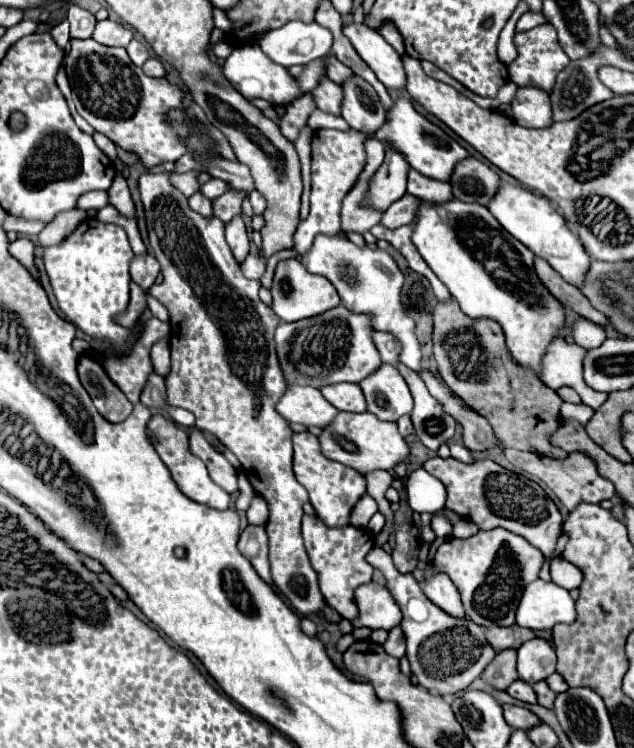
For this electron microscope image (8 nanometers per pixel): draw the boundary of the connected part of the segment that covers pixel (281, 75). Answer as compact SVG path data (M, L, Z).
M241 45L235 47L231 51L231 55L225 59L223 63L223 75L227 77L227 81L245 97L245 99L265 99L271 105L287 105L293 99L297 99L301 95L297 81L287 73L287 69L283 69L281 65L275 65L263 51L259 45Z

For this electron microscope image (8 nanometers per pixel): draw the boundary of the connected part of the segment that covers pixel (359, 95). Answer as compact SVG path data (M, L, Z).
M351 75L343 85L341 117L351 129L363 133L375 133L385 123L385 109L375 93L375 89L363 81L359 75Z

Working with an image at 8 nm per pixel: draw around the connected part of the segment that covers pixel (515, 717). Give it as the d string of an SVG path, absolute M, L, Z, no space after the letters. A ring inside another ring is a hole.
M503 705L503 717L513 729L523 729L523 731L527 731L539 723L537 715L533 715L529 709L517 707L517 705Z

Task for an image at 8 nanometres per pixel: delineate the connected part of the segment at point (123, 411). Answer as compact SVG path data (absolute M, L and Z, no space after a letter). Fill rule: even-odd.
M81 355L77 365L79 379L83 381L83 387L87 389L89 397L93 399L93 405L97 407L99 415L107 421L121 421L127 419L131 413L131 403L127 397L113 385L113 381L107 377L105 369L97 359L91 355Z

